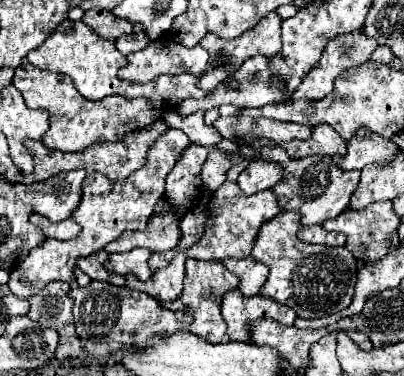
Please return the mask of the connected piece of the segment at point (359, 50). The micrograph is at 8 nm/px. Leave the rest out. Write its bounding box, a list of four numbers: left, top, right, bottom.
[293,30,377,100]

